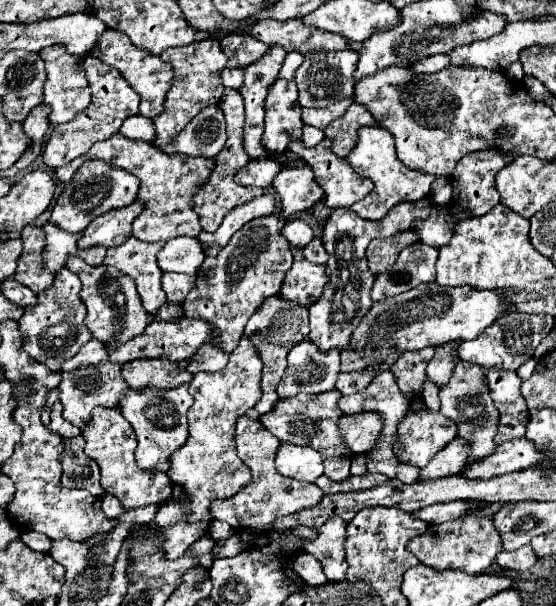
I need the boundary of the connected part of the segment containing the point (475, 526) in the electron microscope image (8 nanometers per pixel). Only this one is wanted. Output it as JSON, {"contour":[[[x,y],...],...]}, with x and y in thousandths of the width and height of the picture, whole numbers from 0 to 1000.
{"contour":[[[878,837],[842,840],[824,856],[795,866],[777,866],[770,880],[745,889],[734,903],[755,922],[755,929],[781,939],[831,939],[838,946],[871,946],[888,929],[892,916],[903,909],[899,880],[888,870],[885,843]]]}

